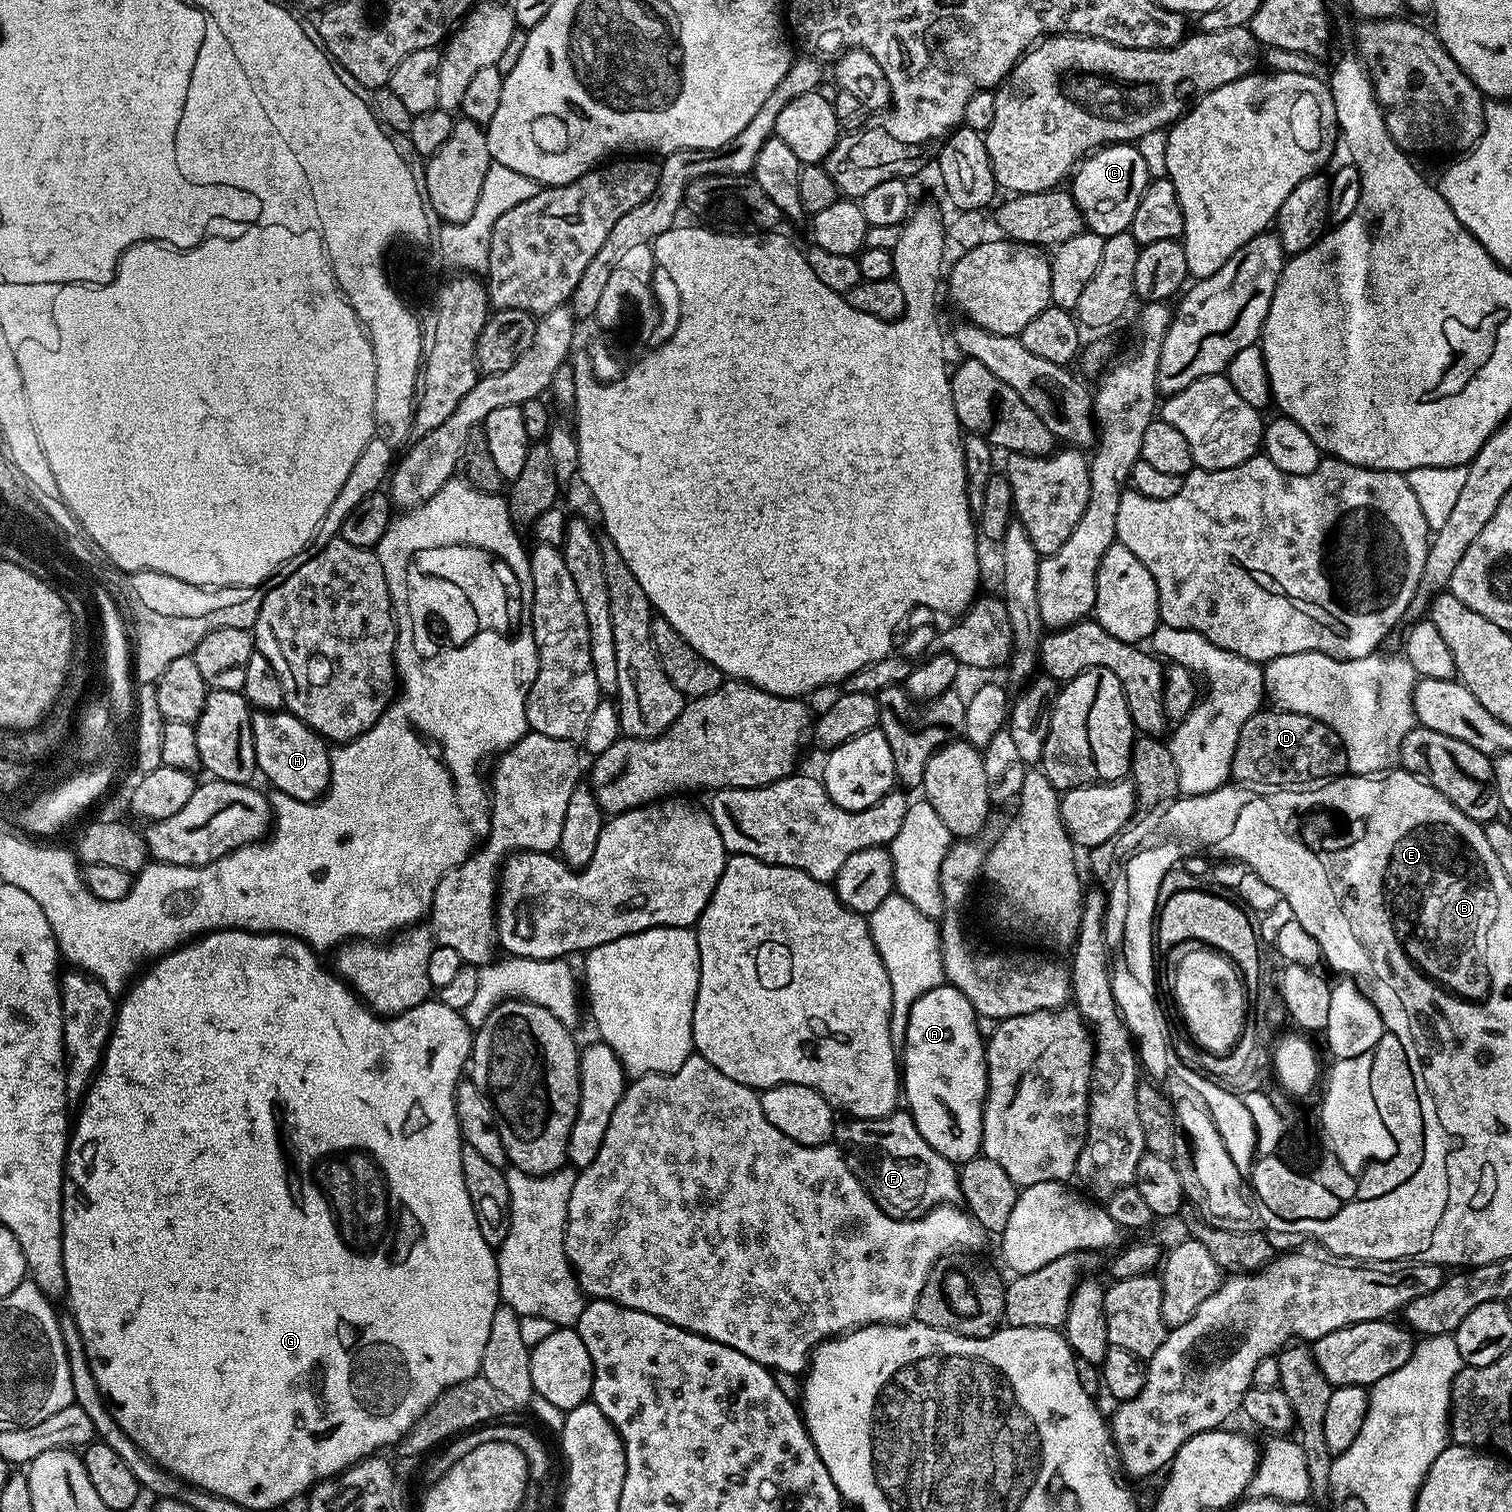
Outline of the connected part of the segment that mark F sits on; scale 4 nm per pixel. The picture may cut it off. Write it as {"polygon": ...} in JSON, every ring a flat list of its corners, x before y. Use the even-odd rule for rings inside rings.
{"polygon":[[897,1110,877,1120,845,1119,845,1124,837,1123,834,1128,834,1143,844,1153,844,1160,850,1170,864,1183,864,1188,874,1198,874,1202,886,1214,899,1220,910,1220,924,1216,931,1208,941,1204,955,1205,960,1200,960,1173,957,1165,951,1160,942,1158,922,1134,918,1134,918,1126,911,1112]]}

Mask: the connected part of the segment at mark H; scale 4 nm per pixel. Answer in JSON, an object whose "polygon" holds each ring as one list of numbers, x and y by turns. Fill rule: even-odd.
{"polygon":[[287,710,253,711,252,733,259,775,264,775,275,791,290,794,295,800,319,800,327,793,332,758,324,737]]}

